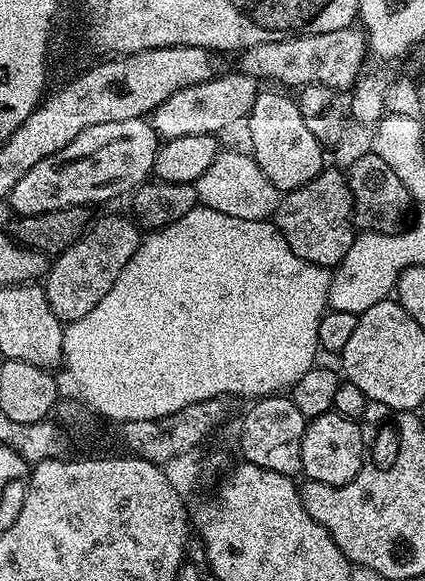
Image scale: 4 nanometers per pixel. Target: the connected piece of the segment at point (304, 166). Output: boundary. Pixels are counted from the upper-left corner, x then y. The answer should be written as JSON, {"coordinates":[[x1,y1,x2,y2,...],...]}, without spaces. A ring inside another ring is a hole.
{"coordinates":[[260,91,254,99,253,109,247,115,246,125,248,141,252,144,251,157,281,194,310,183,310,179,326,168,325,146,314,139,313,133,306,128,306,119,302,119,300,102,295,96]]}

